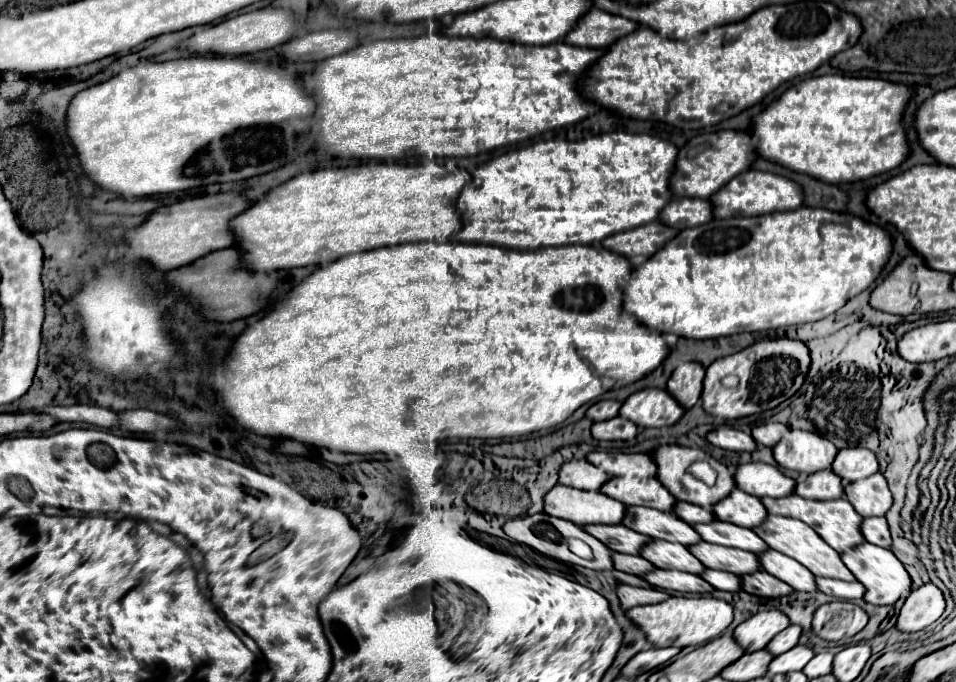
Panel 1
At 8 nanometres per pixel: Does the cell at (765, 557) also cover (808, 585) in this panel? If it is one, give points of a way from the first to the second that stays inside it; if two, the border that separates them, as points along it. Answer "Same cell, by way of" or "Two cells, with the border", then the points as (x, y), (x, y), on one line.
Same cell, by way of (771, 555), (788, 571)

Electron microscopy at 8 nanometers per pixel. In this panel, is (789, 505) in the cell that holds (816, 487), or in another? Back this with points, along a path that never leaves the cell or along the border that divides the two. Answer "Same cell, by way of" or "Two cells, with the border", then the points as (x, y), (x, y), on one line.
Two cells, with the border (794, 493), (796, 493), (798, 496), (801, 496), (802, 498), (819, 501), (837, 500), (837, 497), (845, 497)

